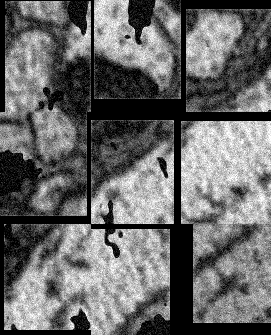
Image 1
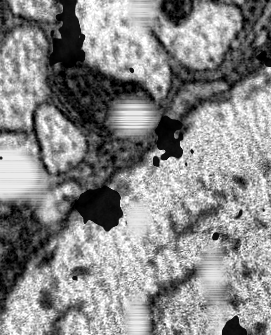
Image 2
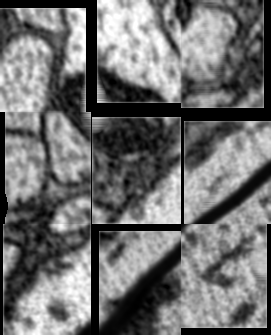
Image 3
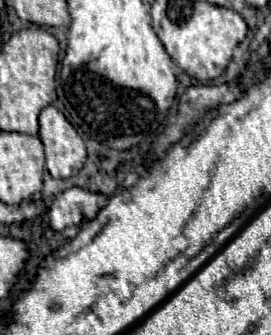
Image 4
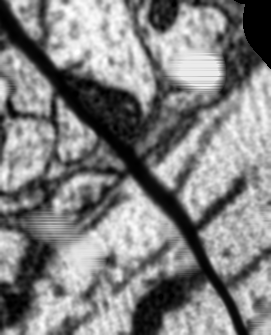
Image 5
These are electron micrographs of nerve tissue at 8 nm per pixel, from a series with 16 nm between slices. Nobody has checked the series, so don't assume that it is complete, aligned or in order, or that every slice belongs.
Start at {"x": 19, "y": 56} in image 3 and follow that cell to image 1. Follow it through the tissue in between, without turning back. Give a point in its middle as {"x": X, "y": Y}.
{"x": 22, "y": 76}

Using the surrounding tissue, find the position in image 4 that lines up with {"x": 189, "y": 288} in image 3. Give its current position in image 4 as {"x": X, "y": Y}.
{"x": 190, "y": 300}

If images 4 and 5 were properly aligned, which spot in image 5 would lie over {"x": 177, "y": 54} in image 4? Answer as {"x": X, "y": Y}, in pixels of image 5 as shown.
{"x": 159, "y": 58}

